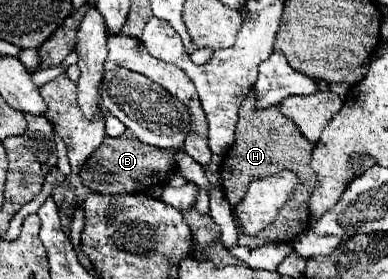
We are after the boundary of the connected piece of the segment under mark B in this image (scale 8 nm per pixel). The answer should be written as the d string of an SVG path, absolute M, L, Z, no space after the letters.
M131 135L121 137L106 136L100 147L93 153L91 159L87 159L79 171L79 177L83 185L87 185L91 191L103 193L103 195L115 195L115 193L143 193L149 195L157 187L165 187L169 173L175 167L173 149L157 149L153 145L145 145L139 139Z

